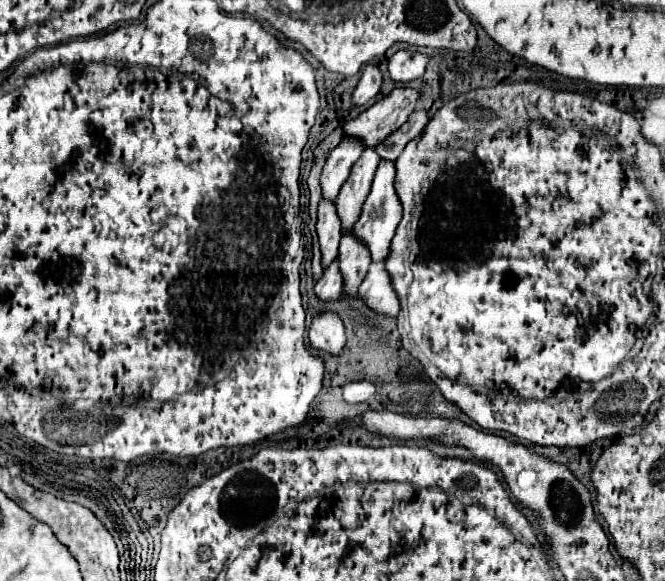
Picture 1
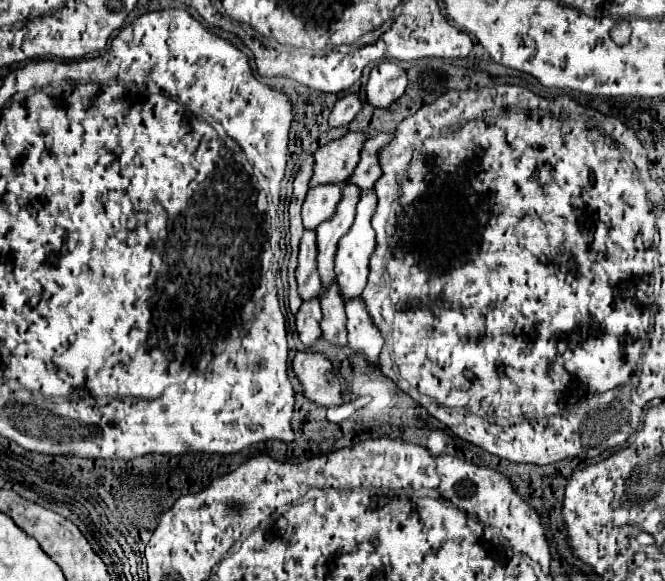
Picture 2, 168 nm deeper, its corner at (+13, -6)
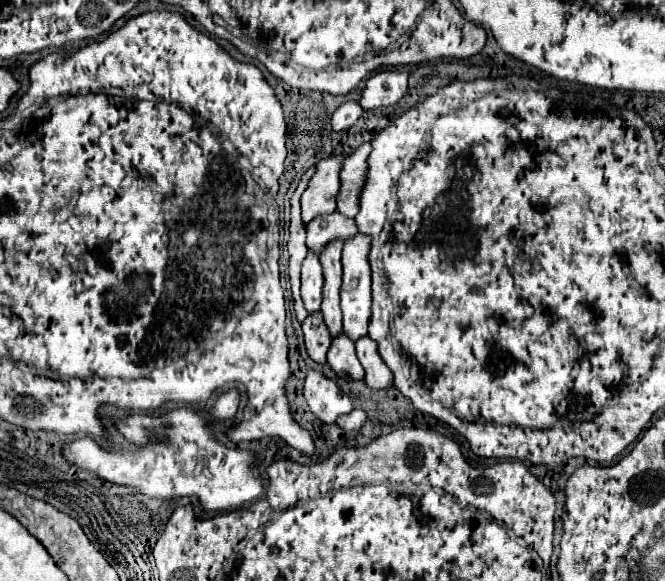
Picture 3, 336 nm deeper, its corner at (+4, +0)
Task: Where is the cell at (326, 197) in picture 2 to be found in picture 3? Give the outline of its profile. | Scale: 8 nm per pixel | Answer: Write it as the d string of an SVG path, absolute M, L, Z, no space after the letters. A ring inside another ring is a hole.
M331 213L331 215L321 215L309 223L307 229L307 247L315 255L321 255L325 251L325 245L329 241L343 239L347 241L349 237L355 237L357 225L353 219L341 217L341 213Z

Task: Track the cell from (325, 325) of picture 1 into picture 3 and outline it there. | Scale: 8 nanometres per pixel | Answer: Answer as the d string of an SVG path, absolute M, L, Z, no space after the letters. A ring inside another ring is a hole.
M309 369L303 385L303 395L311 413L323 423L335 423L337 417L351 413L353 403L349 397L341 395L341 389L335 379L323 377L319 371Z

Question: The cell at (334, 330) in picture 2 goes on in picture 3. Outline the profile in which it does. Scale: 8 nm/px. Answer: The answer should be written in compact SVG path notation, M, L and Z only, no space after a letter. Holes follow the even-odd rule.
M345 333L333 339L327 353L327 363L331 365L331 369L339 379L353 379L353 381L363 379L363 367L355 355L355 343L349 341Z

